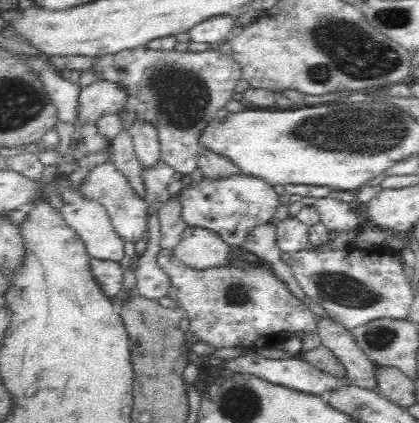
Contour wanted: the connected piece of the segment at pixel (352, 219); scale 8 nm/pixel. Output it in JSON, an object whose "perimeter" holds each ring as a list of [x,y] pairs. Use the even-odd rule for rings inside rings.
{"perimeter":[[[331,197],[319,199],[313,205],[320,213],[320,222],[329,231],[336,231],[337,235],[344,231],[355,231],[358,228],[359,220],[353,207],[353,203],[343,203]]]}

